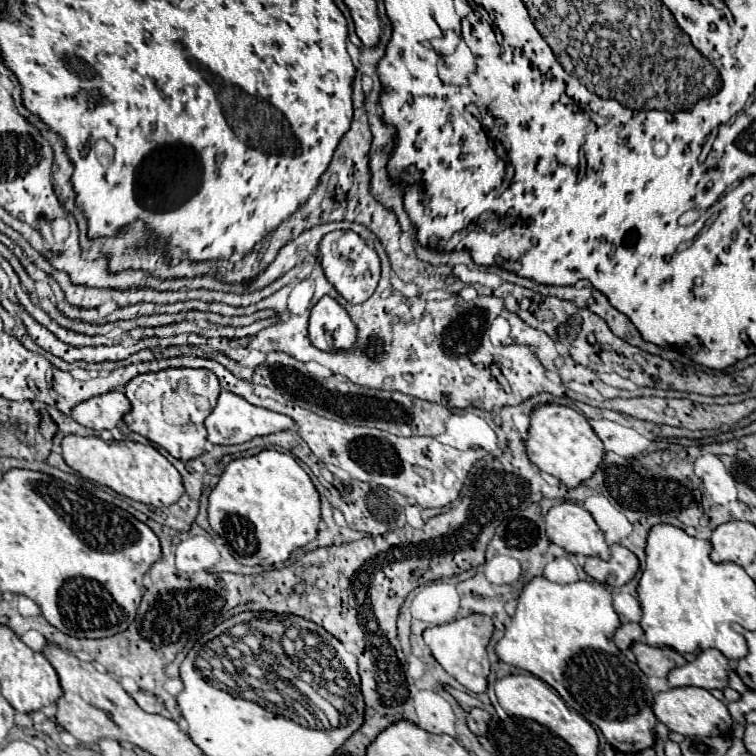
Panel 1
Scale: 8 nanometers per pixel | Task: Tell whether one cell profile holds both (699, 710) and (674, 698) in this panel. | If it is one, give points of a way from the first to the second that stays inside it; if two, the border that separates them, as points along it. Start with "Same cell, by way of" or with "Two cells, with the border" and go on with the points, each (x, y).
Same cell, by way of (687, 703)

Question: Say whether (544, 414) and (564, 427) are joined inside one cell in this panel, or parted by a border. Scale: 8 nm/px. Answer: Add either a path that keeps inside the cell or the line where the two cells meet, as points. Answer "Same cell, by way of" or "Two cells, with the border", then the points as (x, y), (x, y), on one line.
Same cell, by way of (553, 423)

